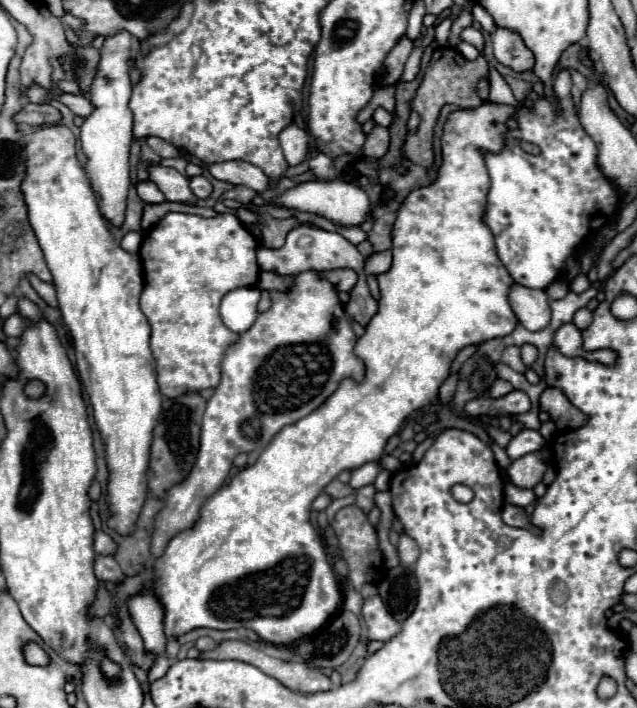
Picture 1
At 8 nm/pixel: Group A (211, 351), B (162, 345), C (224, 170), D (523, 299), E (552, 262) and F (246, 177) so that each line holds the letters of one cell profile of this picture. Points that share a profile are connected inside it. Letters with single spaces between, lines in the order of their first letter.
A B
C F
D
E

